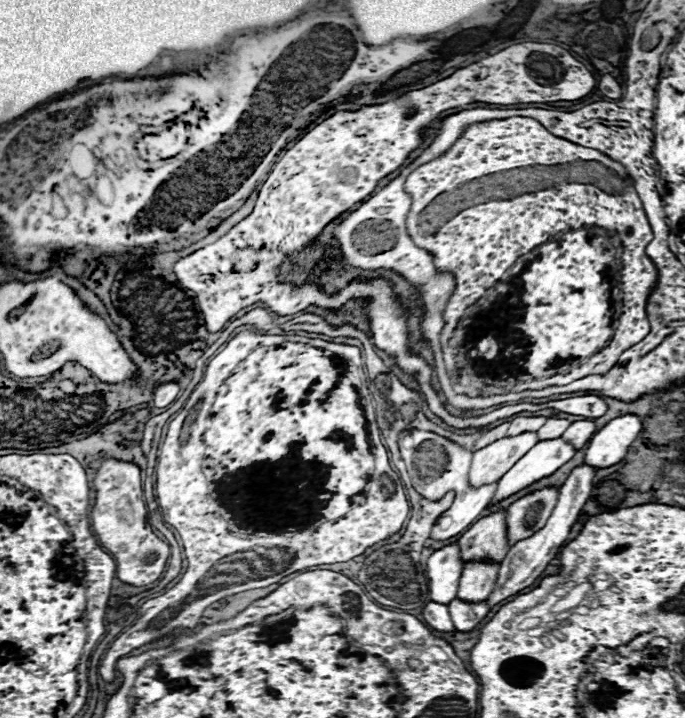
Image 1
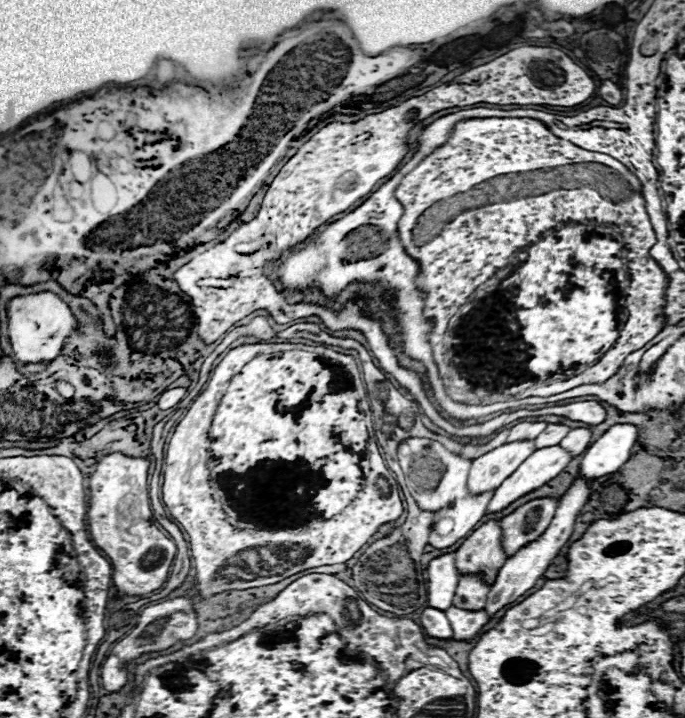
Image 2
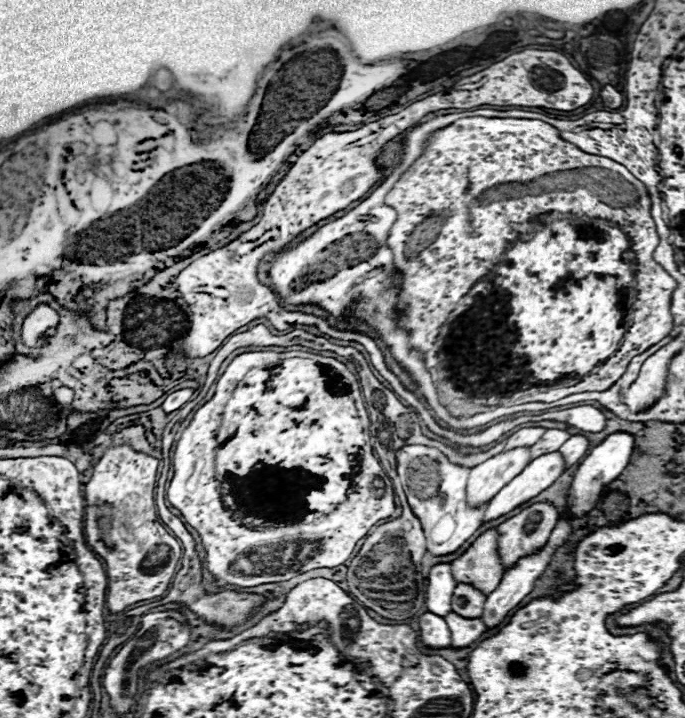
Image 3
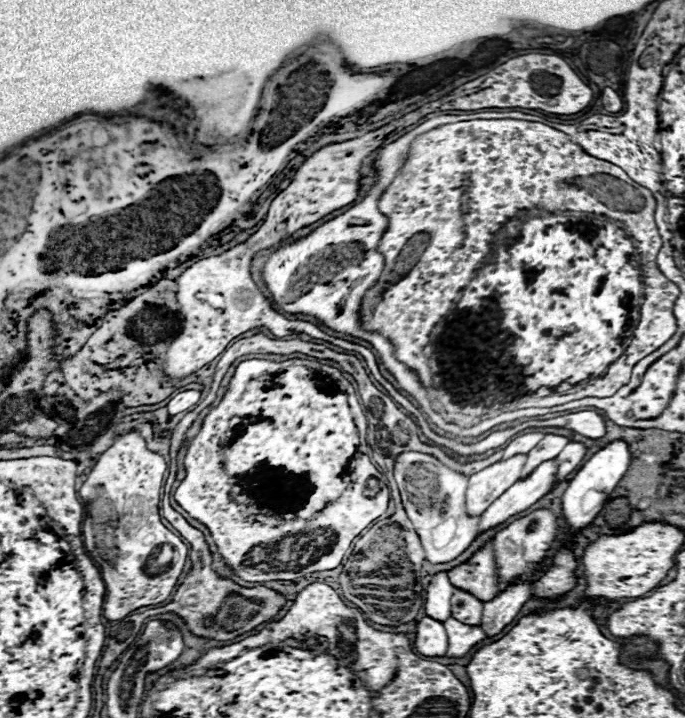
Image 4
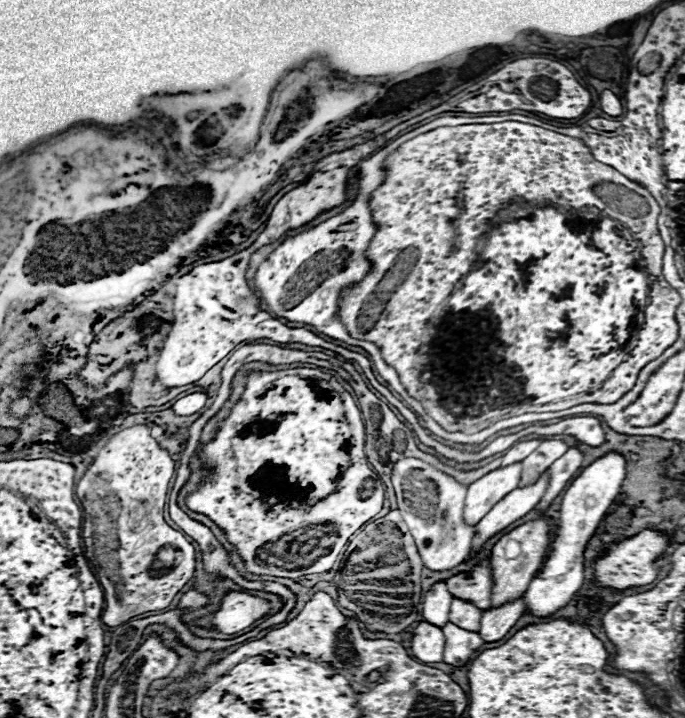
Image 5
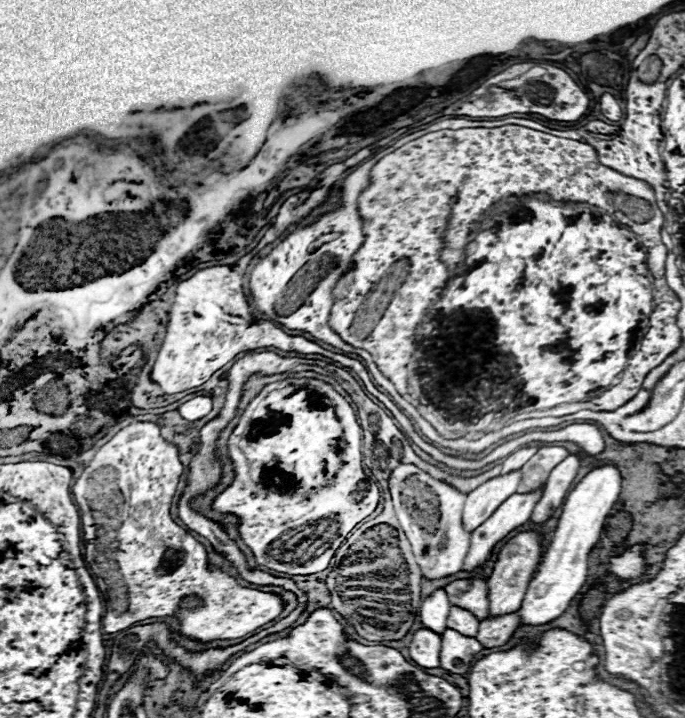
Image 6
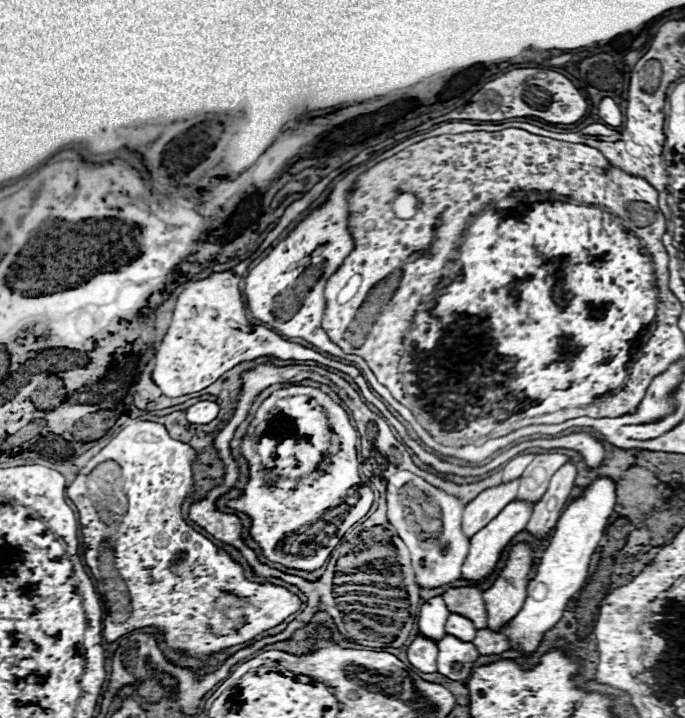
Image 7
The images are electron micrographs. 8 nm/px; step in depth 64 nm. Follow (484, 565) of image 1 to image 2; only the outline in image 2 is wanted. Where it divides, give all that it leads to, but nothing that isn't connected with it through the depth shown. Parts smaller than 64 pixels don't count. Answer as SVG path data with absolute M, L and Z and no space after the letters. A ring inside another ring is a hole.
M462 574L452 604L458 608L466 608L466 610L484 608L488 592L490 592L490 584L486 584L480 576Z

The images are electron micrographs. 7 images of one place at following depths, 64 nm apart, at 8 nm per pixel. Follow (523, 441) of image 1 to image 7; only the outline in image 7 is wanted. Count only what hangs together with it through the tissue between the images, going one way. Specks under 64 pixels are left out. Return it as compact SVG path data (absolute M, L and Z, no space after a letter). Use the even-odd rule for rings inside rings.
M518 478L514 482L502 482L498 486L482 490L472 502L464 506L462 530L468 538L472 538L480 528L484 528L508 502L516 498Z

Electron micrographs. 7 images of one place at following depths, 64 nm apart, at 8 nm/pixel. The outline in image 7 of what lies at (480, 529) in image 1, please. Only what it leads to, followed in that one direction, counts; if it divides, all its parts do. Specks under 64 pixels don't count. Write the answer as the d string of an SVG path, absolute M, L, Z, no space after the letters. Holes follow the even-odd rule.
M478 586L448 588L444 592L444 602L450 612L458 612L470 618L478 630L486 628L486 606L482 598L482 590Z

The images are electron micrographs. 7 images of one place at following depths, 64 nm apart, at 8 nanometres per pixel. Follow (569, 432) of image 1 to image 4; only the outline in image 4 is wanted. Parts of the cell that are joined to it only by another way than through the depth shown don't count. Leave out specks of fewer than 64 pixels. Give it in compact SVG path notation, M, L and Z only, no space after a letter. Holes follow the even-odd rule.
M570 440L564 450L558 454L558 474L556 474L556 482L564 480L566 474L570 474L572 470L576 470L582 464L582 458L586 454L586 446L582 442L574 442Z

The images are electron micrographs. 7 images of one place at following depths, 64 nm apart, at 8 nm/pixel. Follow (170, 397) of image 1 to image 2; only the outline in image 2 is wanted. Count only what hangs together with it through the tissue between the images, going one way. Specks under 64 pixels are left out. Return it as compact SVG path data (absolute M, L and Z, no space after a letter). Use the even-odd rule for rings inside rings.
M170 388L170 390L164 390L160 396L158 396L158 406L160 410L168 410L168 408L174 408L186 394L186 388Z

